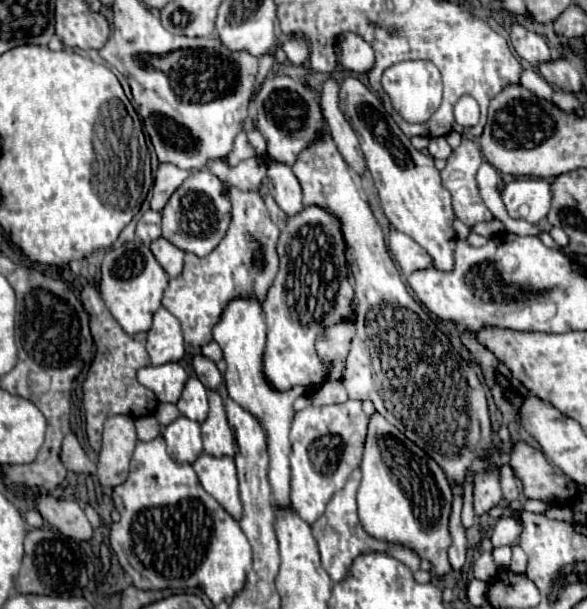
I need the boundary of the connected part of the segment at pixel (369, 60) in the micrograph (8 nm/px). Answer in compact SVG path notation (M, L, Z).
M346 33L338 41L340 49L340 65L352 73L368 73L374 67L374 51L372 47L356 33Z

